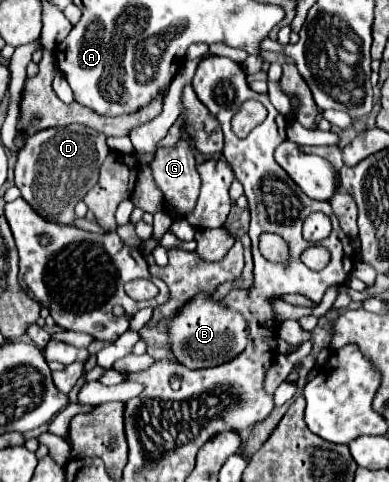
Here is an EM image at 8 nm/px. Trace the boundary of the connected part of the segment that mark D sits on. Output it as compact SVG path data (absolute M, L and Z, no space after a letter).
M70 124L60 128L42 130L24 140L16 162L16 186L22 198L48 222L72 224L76 214L74 206L84 200L86 192L98 182L98 170L110 154L106 136L90 130L88 126Z

